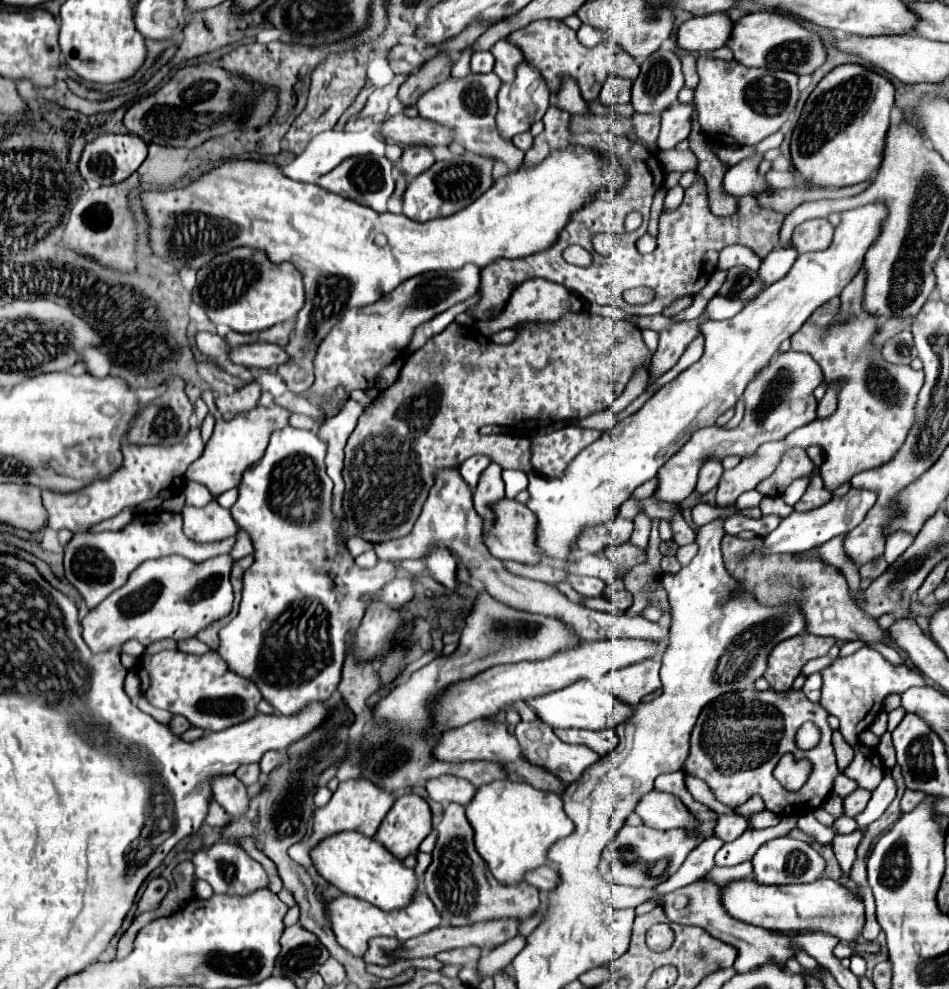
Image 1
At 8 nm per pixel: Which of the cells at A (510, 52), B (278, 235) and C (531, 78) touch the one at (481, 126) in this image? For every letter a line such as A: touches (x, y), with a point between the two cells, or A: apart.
A: touches (498, 77)
B: touches (516, 170)
C: touches (495, 117)

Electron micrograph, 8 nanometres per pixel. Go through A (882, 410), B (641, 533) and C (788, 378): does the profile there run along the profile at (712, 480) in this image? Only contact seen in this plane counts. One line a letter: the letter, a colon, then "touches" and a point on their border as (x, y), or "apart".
A: touches (720, 478)
B: apart
C: touches (701, 467)

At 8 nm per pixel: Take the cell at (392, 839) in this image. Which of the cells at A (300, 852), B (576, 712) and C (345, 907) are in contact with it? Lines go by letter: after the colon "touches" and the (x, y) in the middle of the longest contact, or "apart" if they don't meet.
A: touches (385, 816)
B: apart
C: apart

